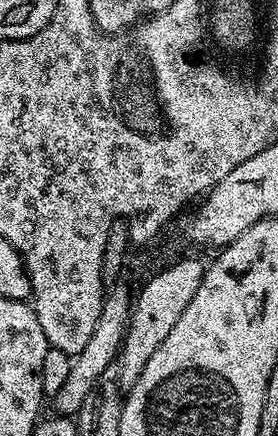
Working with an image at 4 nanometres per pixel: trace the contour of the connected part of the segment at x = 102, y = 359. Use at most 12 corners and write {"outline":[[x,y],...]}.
{"outline":[[113,285],[54,402],[75,416],[117,361],[132,290]]}

